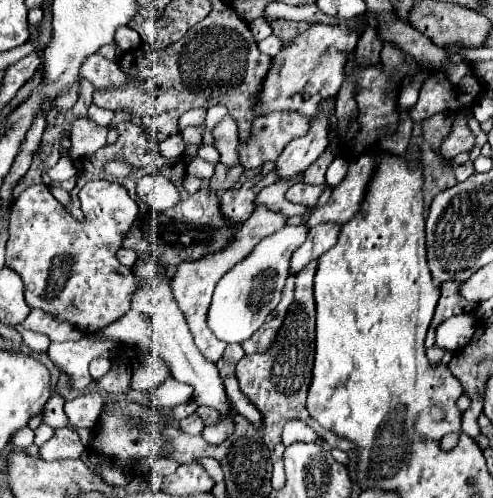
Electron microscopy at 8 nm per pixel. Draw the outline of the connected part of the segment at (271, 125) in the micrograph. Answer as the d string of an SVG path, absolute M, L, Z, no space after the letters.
M273 111L253 121L247 139L239 139L239 163L245 171L275 161L285 145L309 131L311 119L299 111Z

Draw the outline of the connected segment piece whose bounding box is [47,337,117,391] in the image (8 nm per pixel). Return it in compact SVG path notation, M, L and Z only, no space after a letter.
M83 337L81 341L69 341L69 343L51 343L49 345L49 359L53 365L69 377L73 383L73 389L85 391L91 383L93 377L89 375L89 363L97 357L107 357L113 359L113 349L117 343L113 341L93 341Z

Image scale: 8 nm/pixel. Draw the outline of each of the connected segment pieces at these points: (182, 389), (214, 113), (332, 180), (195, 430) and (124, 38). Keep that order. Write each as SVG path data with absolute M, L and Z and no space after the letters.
M167 377L163 385L149 391L149 403L157 409L171 409L175 405L191 401L191 397L193 397L193 389L189 385L175 381L173 377Z
M217 105L217 107L211 107L209 111L207 111L207 131L211 131L219 121L221 121L221 117L225 117L229 111L227 111L227 107L223 107L223 105Z
M335 157L335 161L329 165L327 169L327 183L331 187L335 187L339 181L343 181L343 177L347 175L347 161L343 157Z
M195 413L189 415L189 417L185 417L185 419L181 419L181 431L183 431L183 433L189 433L189 435L201 435L203 427L205 427L205 423L203 423Z
M119 27L117 29L117 33L115 33L115 43L125 51L125 47L127 47L127 51L131 51L131 49L137 49L139 47L139 43L141 43L141 37L139 37L139 33L137 31L133 31L131 27Z

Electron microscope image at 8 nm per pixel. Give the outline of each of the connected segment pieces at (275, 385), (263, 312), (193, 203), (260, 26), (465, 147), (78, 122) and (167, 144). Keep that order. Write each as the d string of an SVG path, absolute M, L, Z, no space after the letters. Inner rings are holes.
M311 261L311 265L307 265L295 277L295 299L269 351L245 355L237 363L239 387L245 393L245 397L259 409L263 417L263 441L269 449L273 449L281 441L281 431L285 423L291 419L303 419L319 435L325 433L325 429L307 413L307 407L305 407L307 391L311 385L313 355L315 355L315 299L313 299L315 269L317 269L317 263Z
M285 225L261 239L243 261L239 261L231 271L225 273L225 277L215 287L207 319L209 329L217 339L225 343L243 343L263 325L265 317L279 303L291 253L303 243L303 237L307 237L307 233L309 229L305 225Z
M201 187L197 193L181 193L181 201L163 213L149 215L147 211L141 213L135 219L135 225L131 233L125 237L125 247L133 249L139 259L159 259L171 265L179 265L181 261L197 261L199 257L211 255L219 251L227 241L235 235L237 227L227 225L223 221L223 215L219 213L219 197L217 193L211 193L207 187ZM203 227L203 231L199 231Z
M265 19L251 21L251 31L253 31L255 41L261 41L261 39L265 39L273 33L272 28L269 27L269 23Z
M459 113L451 135L441 143L441 155L447 159L453 159L461 151L469 153L473 147L475 147L475 135L467 127L467 117L463 113Z
M75 119L69 137L73 143L69 156L78 159L83 155L93 155L99 151L99 147L107 145L107 127L101 127L89 119Z
M177 133L177 135L167 137L167 139L159 145L159 149L161 149L161 155L171 157L171 159L179 159L179 157L185 153L185 141L181 139L181 133Z

